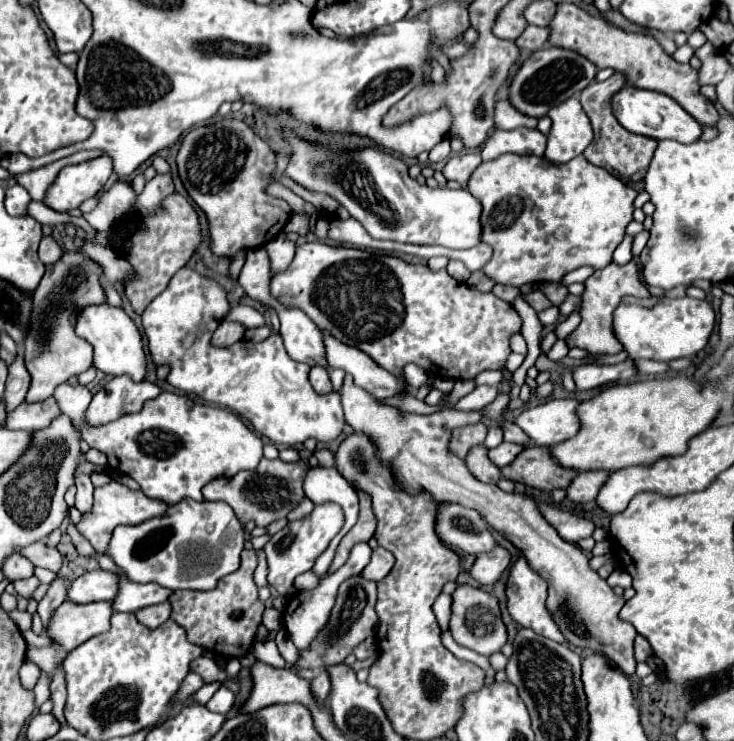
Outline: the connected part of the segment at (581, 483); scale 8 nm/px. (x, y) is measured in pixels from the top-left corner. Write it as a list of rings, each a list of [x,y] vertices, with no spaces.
[[[597,472],[577,474],[567,488],[567,500],[575,502],[575,504],[591,502],[597,496],[597,490],[601,488],[601,480],[605,482],[605,476],[609,476],[609,474],[597,474]]]

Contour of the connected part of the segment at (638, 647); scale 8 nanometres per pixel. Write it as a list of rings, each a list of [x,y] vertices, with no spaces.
[[[637,636],[637,638],[635,638],[635,658],[637,658],[639,662],[647,662],[649,656],[651,656],[651,646],[649,646],[649,642],[645,642],[643,636]]]

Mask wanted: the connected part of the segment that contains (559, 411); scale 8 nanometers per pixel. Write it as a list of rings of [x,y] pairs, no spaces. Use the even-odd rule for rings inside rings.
[[[549,400],[525,409],[515,423],[529,436],[532,446],[551,446],[577,432],[577,404],[577,400]]]

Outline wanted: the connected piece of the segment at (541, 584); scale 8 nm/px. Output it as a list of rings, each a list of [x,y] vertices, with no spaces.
[[[521,556],[513,564],[511,574],[509,574],[509,582],[507,582],[507,610],[509,610],[511,618],[517,624],[521,624],[523,628],[531,628],[549,640],[555,640],[559,644],[567,644],[567,638],[561,634],[561,630],[553,622],[553,616],[545,608],[545,600],[547,600],[547,582],[537,572],[533,572],[529,568],[529,564],[525,564],[525,558]]]

